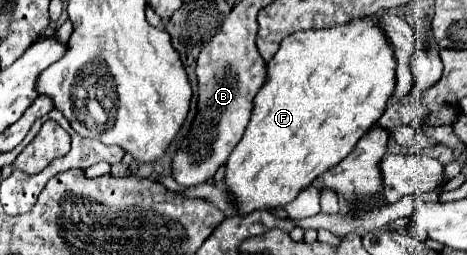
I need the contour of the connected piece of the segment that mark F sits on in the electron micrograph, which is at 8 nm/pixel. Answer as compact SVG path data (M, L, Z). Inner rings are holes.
M353 19L345 25L333 27L333 29L315 29L315 31L297 31L289 37L285 37L279 45L279 51L275 53L275 57L269 61L269 79L263 85L263 89L257 93L255 97L255 107L253 107L253 115L251 121L243 133L243 139L235 145L233 153L229 155L227 163L225 163L225 185L229 189L229 197L235 203L235 213L237 215L247 215L253 211L261 211L261 209L281 209L287 203L291 203L305 187L309 187L313 183L313 179L317 179L319 175L323 175L325 171L329 171L331 167L335 167L341 159L345 159L355 143L371 129L371 125L375 125L379 121L379 117L383 115L389 97L393 95L395 89L395 59L393 59L393 49L387 43L387 39L383 37L383 31L369 19Z

